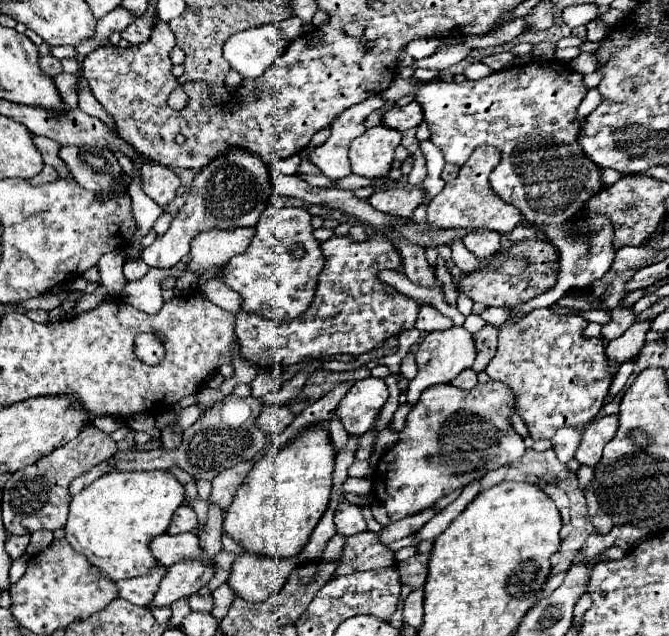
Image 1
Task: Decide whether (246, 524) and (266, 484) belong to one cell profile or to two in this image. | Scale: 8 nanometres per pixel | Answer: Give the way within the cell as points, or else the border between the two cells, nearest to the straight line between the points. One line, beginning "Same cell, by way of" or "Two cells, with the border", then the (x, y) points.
Same cell, by way of (251, 504)

